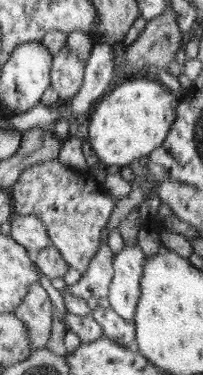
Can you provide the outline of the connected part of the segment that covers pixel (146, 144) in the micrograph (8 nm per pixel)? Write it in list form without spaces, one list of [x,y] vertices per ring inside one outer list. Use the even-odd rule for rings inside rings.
[[[127,78],[122,84],[115,85],[92,108],[88,124],[88,142],[92,152],[103,166],[128,166],[158,148],[167,137],[175,118],[180,101],[178,93],[167,89],[158,81],[146,78]]]

